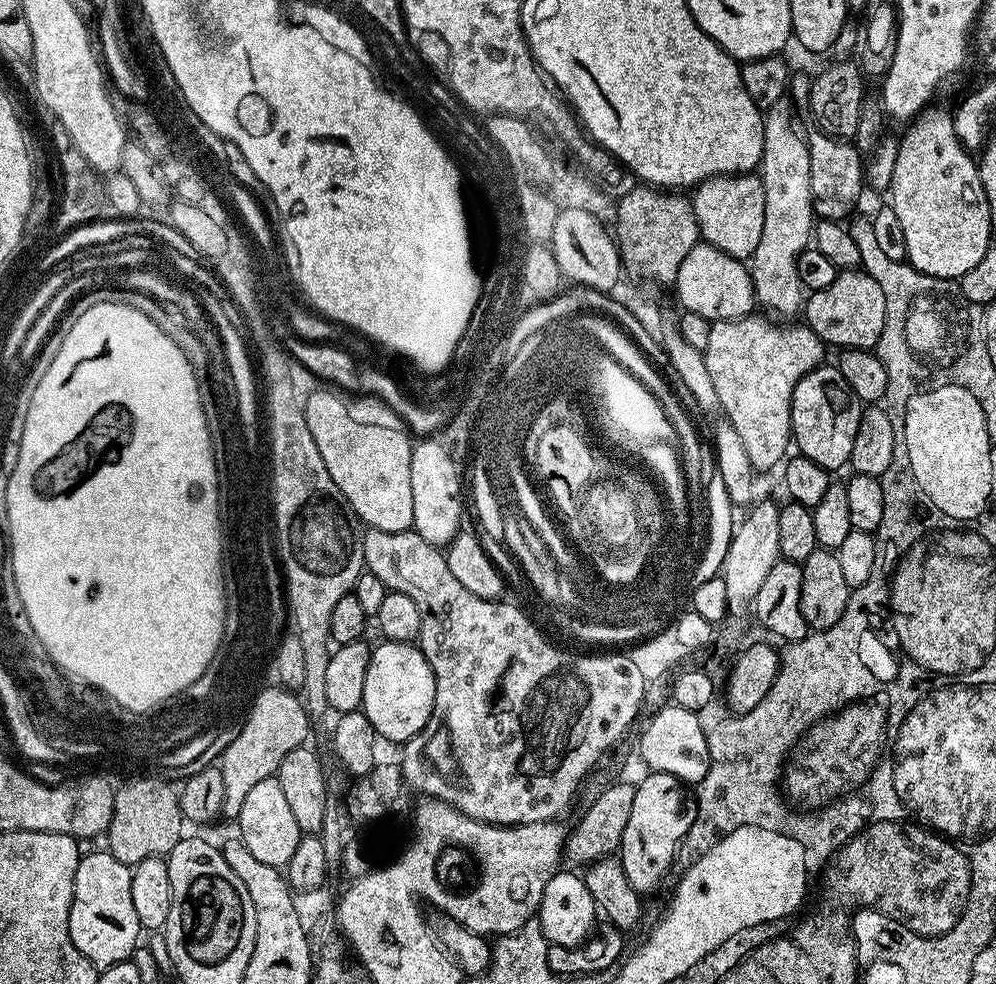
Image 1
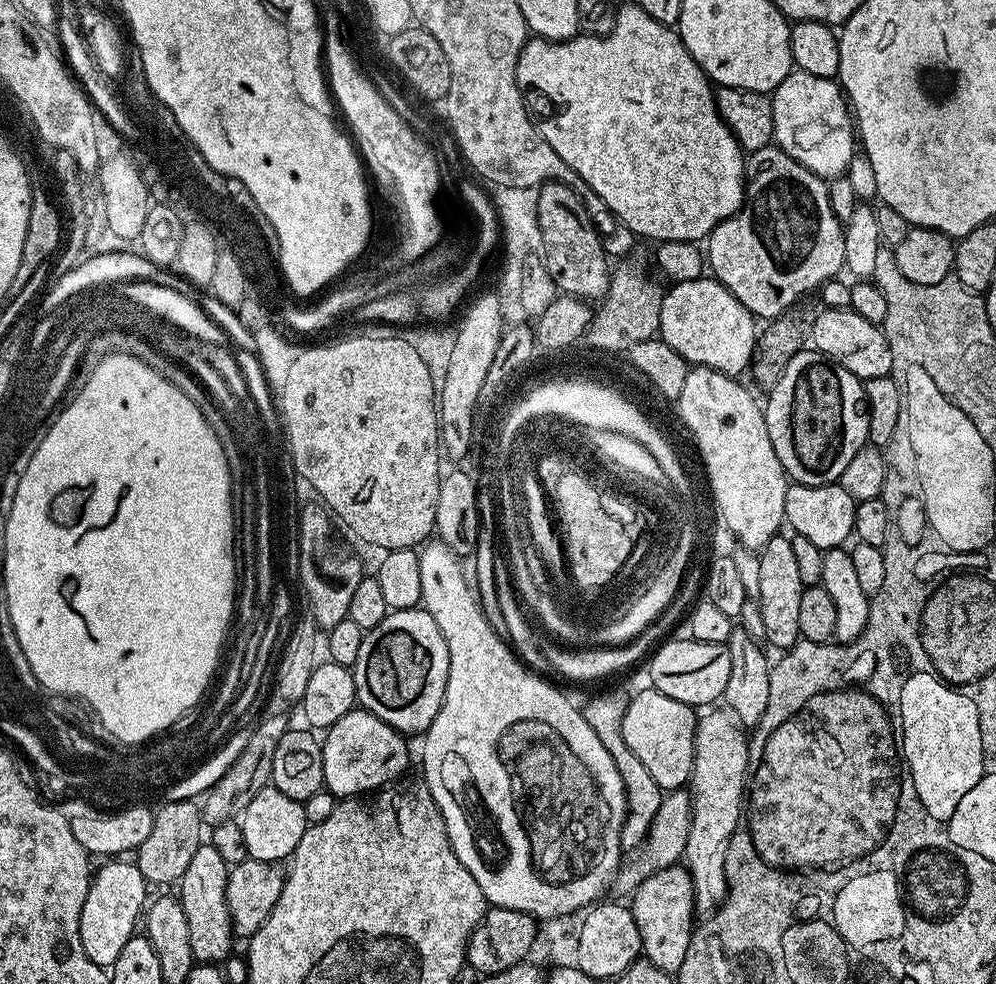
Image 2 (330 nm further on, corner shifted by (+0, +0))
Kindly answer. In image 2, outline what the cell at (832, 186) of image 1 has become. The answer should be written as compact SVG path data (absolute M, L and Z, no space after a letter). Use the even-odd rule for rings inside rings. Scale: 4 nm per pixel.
M779 146L747 153L744 166L744 203L706 238L706 264L711 275L753 317L767 322L805 299L807 292L823 289L827 280L839 277L844 265L845 225L830 206L828 184L809 168L803 168Z

